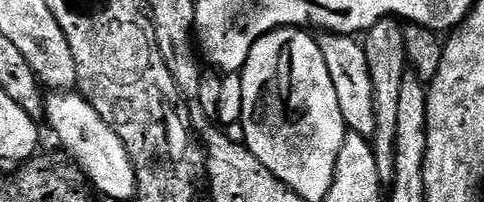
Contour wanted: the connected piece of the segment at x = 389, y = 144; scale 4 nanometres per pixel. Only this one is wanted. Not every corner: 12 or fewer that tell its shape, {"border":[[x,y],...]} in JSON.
{"border":[[388,16],[361,42],[375,98],[379,180],[396,172],[397,103],[407,72],[402,25]]}

